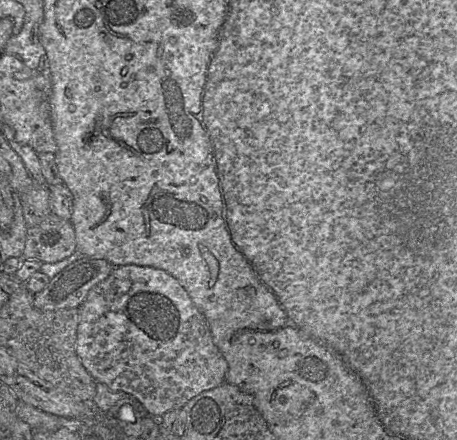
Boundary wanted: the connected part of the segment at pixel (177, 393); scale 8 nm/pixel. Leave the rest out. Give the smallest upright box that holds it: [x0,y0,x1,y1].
[76,266,228,420]

